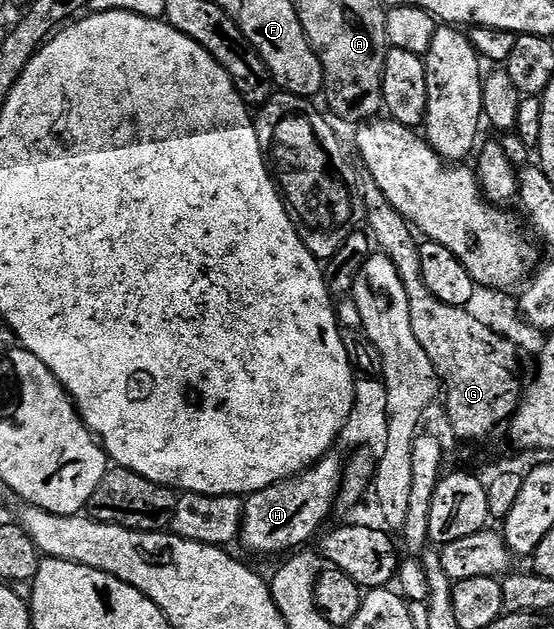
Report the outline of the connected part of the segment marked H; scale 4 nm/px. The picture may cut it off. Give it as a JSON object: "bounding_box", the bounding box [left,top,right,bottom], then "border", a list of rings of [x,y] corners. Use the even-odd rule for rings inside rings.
{"bounding_box":[239,454,344,556],"border":[[[329,454],[311,470],[285,482],[276,484],[244,500],[244,520],[240,524],[239,543],[245,544],[260,556],[276,556],[279,552],[300,550],[324,523],[338,504],[340,480],[344,476],[344,464]]]}

